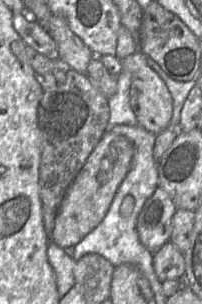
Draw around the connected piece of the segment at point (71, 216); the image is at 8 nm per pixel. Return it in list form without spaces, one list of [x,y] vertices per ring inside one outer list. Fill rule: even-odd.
[[[105,131],[85,164],[69,186],[57,211],[51,242],[61,248],[74,247],[105,217],[118,187],[129,171],[134,146],[125,136]]]

